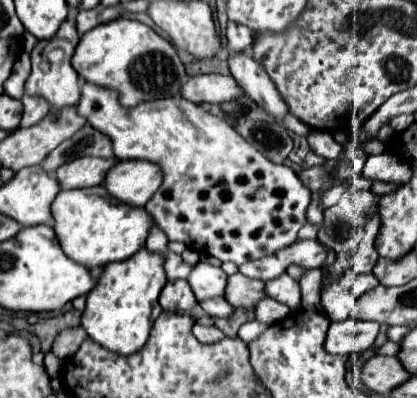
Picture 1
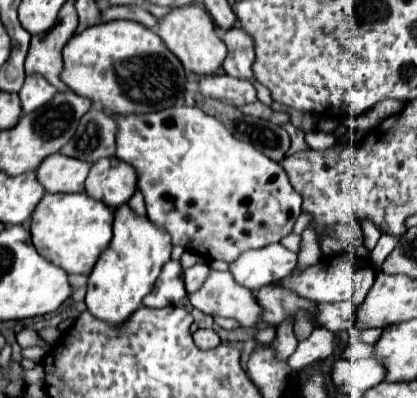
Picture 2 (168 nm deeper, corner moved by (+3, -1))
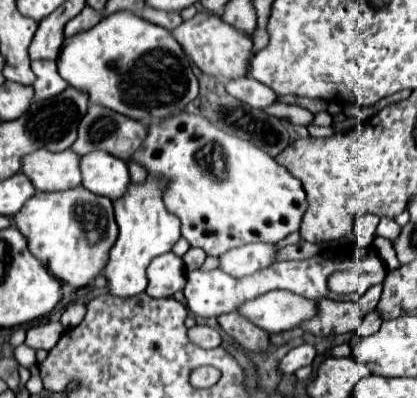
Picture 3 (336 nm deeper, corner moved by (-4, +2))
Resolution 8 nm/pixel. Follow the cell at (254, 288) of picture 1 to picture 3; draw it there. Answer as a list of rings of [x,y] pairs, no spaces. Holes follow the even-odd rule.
[[[318,299],[320,313],[304,321],[300,327],[312,335],[338,335],[338,333],[350,333],[360,327],[360,321],[364,319],[364,311],[356,301],[330,301],[330,299]]]

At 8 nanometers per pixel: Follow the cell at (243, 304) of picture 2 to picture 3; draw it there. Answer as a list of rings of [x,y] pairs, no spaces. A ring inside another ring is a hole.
[[[268,291],[240,307],[240,313],[268,333],[294,329],[302,321],[312,319],[316,311],[316,301],[288,291]]]

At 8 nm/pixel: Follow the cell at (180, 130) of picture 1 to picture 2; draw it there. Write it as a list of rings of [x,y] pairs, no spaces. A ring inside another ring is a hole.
[[[171,106],[149,114],[113,114],[117,122],[117,158],[129,162],[141,178],[147,218],[167,230],[171,242],[205,260],[233,262],[241,252],[285,238],[301,214],[303,198],[289,184],[287,172],[265,154],[237,140],[217,118],[197,106]]]

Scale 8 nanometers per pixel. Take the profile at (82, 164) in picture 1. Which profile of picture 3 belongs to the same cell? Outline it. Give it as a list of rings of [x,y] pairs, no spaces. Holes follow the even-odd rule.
[[[40,149],[30,155],[24,155],[20,171],[32,181],[36,191],[64,191],[80,185],[80,157],[72,149],[60,153]]]

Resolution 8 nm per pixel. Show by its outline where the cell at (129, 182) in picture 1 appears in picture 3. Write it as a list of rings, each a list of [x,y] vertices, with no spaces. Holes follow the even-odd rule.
[[[104,151],[84,155],[80,159],[80,171],[82,171],[82,185],[88,191],[104,195],[112,201],[122,197],[130,183],[128,163]]]

